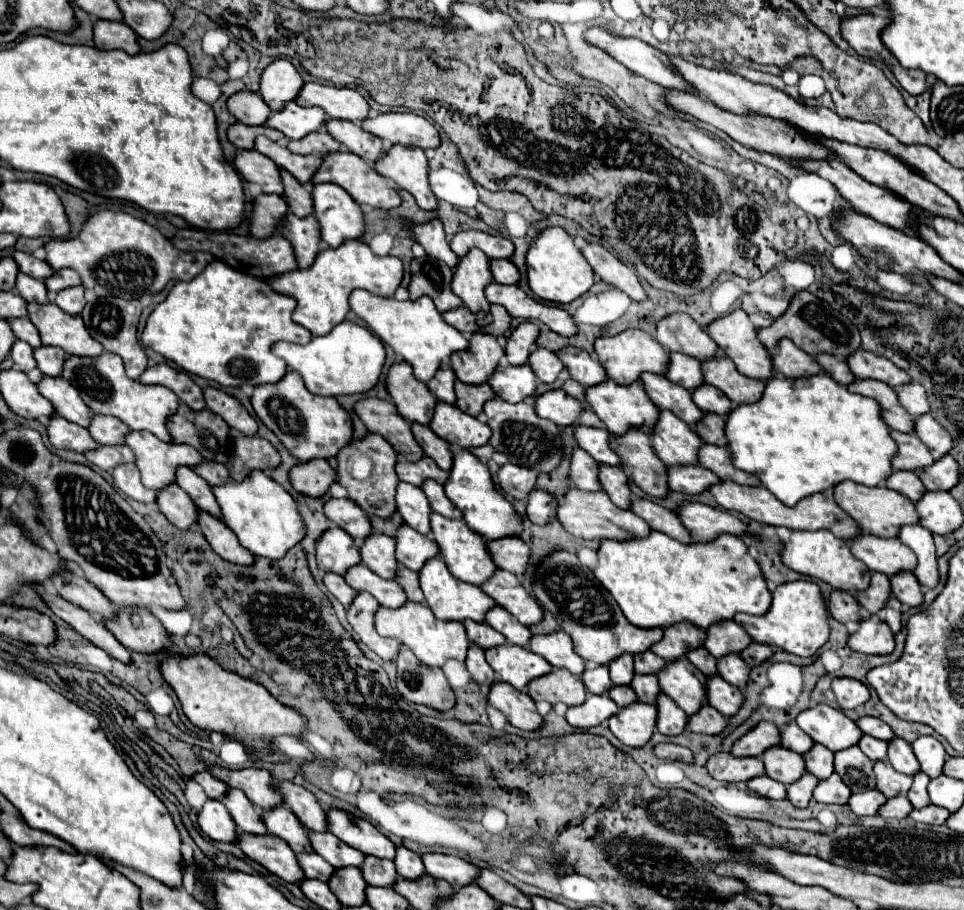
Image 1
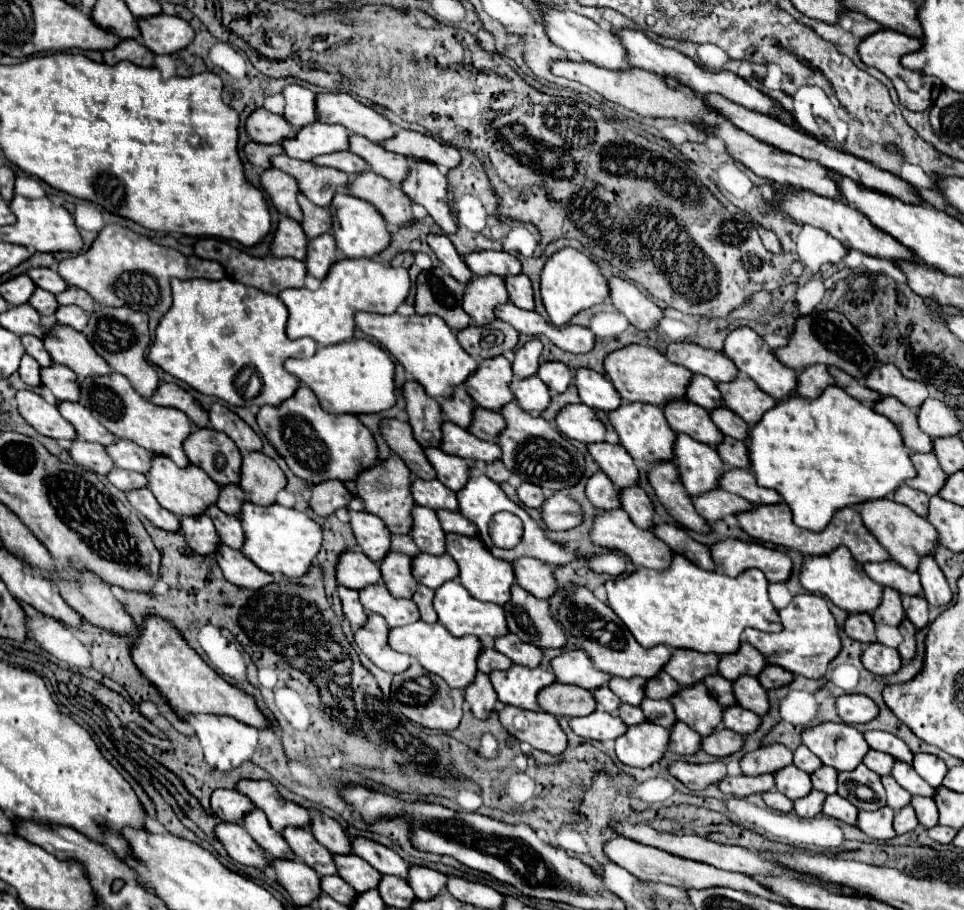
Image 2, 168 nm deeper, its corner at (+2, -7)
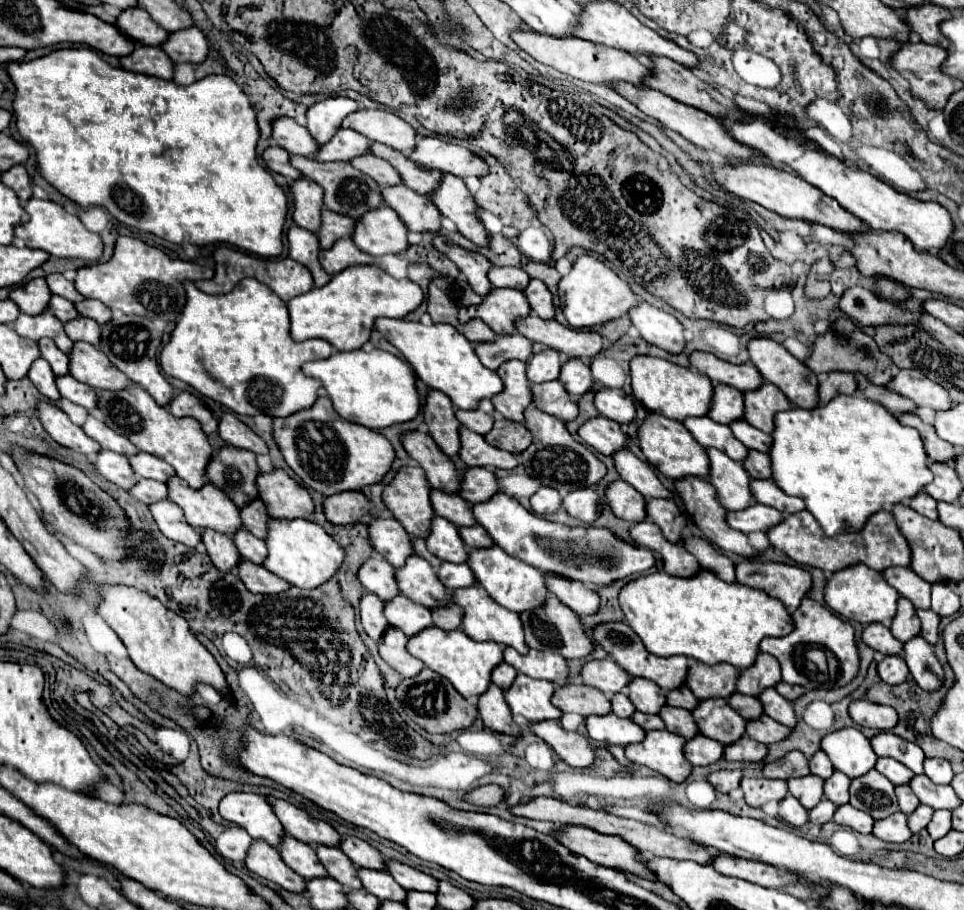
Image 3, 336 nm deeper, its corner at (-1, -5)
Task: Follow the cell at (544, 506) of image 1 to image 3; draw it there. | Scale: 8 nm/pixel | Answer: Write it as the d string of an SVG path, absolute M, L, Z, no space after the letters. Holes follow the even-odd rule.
M585 488L585 490L569 492L569 494L563 498L561 508L563 508L569 516L573 516L573 518L577 518L577 520L581 520L581 522L591 524L591 522L595 522L597 516L599 516L599 512L597 512L597 502L599 502L597 492L595 492L593 488Z

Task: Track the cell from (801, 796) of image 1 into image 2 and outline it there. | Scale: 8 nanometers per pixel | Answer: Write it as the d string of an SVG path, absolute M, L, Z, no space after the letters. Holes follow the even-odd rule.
M812 790L806 798L800 798L794 802L794 812L800 818L814 818L816 814L822 812L822 800L826 800L826 794Z

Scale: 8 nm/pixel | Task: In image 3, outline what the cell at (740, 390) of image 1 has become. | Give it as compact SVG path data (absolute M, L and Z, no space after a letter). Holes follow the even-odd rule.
M769 382L761 384L757 390L743 392L743 398L745 398L745 420L767 434L773 432L773 414L791 408L785 394L781 394L781 390L777 390L777 386Z

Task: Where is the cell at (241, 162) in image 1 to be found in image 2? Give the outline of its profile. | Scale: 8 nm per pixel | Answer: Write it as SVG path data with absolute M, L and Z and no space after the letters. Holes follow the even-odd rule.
M276 168L264 170L262 188L270 196L270 200L274 202L274 206L278 208L280 214L284 214L296 222L302 222L302 210L296 202L300 188L298 188L298 182L294 180L294 176L284 174L282 170L276 170Z

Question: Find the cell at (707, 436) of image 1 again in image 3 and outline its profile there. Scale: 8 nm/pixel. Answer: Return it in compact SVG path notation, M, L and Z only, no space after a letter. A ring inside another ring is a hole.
M749 450L749 456L741 464L749 472L751 478L771 478L771 474L769 474L769 456L759 452L759 450Z

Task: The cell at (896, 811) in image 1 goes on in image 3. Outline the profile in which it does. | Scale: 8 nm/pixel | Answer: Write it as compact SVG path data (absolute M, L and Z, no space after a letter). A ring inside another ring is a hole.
M917 806L917 810L913 812L913 814L909 814L909 828L911 828L911 832L919 832L919 830L923 830L927 824L929 824L929 818L933 816L933 808L929 808L929 806Z

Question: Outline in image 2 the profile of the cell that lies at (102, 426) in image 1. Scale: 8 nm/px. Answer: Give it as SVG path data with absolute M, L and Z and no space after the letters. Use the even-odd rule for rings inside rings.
M118 440L112 446L106 446L108 456L114 460L114 464L118 468L124 470L134 470L140 474L148 474L150 472L150 464L152 464L152 454L142 450L142 446L130 442L130 440Z

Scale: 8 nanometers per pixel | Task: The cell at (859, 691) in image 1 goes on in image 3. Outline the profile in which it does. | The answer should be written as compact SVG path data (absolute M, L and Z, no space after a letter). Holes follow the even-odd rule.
M851 700L849 716L855 724L877 728L877 730L891 730L897 724L897 712L889 706L875 704L869 700Z

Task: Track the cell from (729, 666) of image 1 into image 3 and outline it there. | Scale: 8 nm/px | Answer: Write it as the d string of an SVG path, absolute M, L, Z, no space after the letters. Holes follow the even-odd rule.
M773 688L763 690L759 696L759 702L763 704L763 712L767 716L771 716L773 720L777 720L789 728L795 726L795 712L793 712L791 702L785 700L783 696L779 696Z

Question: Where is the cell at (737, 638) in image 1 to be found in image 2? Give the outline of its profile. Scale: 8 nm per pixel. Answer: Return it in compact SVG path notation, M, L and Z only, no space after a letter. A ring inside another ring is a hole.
M742 644L740 650L736 654L730 654L730 656L722 656L720 658L720 664L718 664L718 670L720 674L734 682L738 680L738 676L758 676L758 672L762 672L762 668L766 668L766 658L754 650L750 644Z

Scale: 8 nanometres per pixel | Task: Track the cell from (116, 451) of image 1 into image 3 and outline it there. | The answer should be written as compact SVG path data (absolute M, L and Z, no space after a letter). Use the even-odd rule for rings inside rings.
M137 478L135 484L137 486L129 488L129 494L131 496L137 496L145 504L155 502L155 500L161 500L161 498L167 498L167 490L165 490L165 484L163 482L147 480L147 478Z

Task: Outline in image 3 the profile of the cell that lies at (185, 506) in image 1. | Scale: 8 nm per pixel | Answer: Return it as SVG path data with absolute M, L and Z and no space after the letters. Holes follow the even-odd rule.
M205 528L203 534L201 534L201 540L203 540L203 546L205 546L211 562L221 572L231 572L233 566L237 566L237 562L241 560L239 550L235 548L233 540L227 534Z

